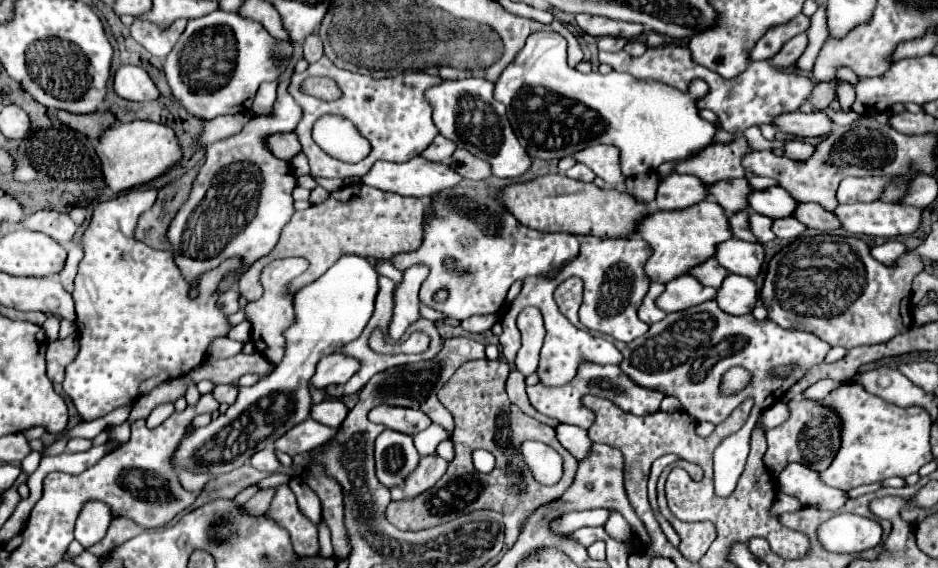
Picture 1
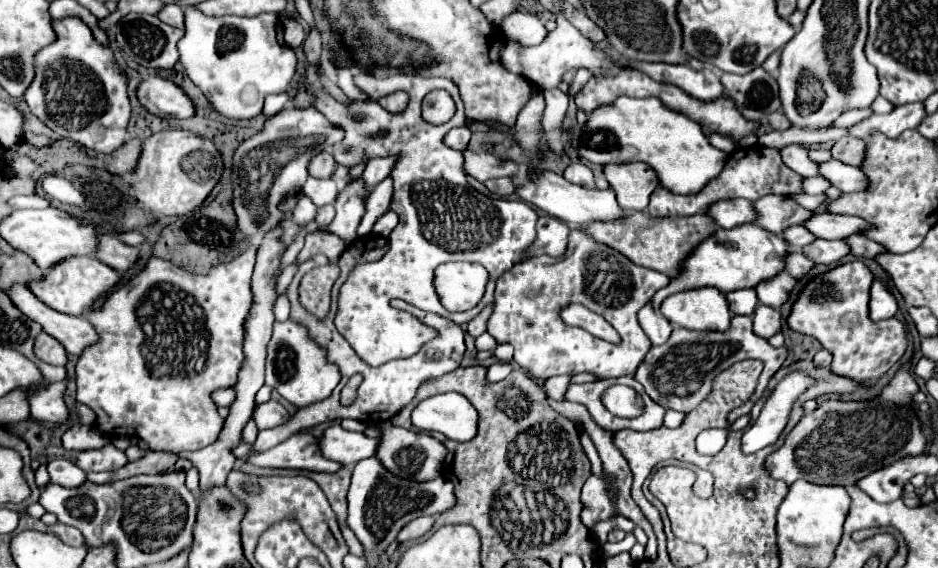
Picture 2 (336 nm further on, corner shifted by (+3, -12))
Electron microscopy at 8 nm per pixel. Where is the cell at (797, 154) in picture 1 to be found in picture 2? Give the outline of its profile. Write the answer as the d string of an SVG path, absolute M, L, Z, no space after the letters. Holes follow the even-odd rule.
M838 160L820 162L818 170L820 170L822 178L826 178L832 186L836 186L842 192L856 192L856 190L864 190L868 186L866 176L862 174L860 168L848 166Z

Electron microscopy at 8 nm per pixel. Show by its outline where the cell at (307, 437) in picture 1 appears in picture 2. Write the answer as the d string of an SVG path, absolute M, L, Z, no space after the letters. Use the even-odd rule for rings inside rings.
M334 424L324 430L318 440L322 456L342 466L354 466L356 462L376 454L378 438L366 438L362 432L344 430L340 424Z

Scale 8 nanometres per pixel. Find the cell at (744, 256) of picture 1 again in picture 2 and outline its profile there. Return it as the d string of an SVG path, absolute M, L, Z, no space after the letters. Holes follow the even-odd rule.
M780 272L776 274L776 278L768 280L768 282L760 282L760 286L756 286L756 294L758 294L758 302L772 306L772 308L780 308L786 300L790 290L794 288L796 278L792 278L788 272Z

